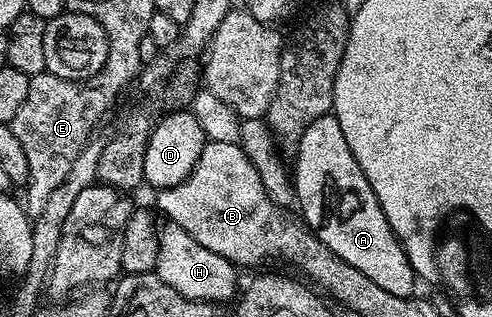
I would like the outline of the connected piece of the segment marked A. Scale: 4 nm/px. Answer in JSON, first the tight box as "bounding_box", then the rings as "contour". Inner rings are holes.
{"bounding_box":[293,114,419,297],"contour":[[[333,114],[315,117],[307,129],[303,129],[303,137],[297,142],[295,148],[297,164],[293,167],[293,183],[297,186],[297,199],[301,202],[300,218],[313,234],[335,253],[347,265],[355,265],[363,277],[371,277],[375,285],[387,289],[394,297],[410,297],[419,286],[411,269],[411,261],[407,261],[407,253],[403,245],[395,237],[391,225],[387,225],[387,217],[381,208],[381,202],[375,197],[367,177],[363,177],[363,169],[359,169],[359,161],[351,153],[343,129],[339,129],[339,121]]]}

